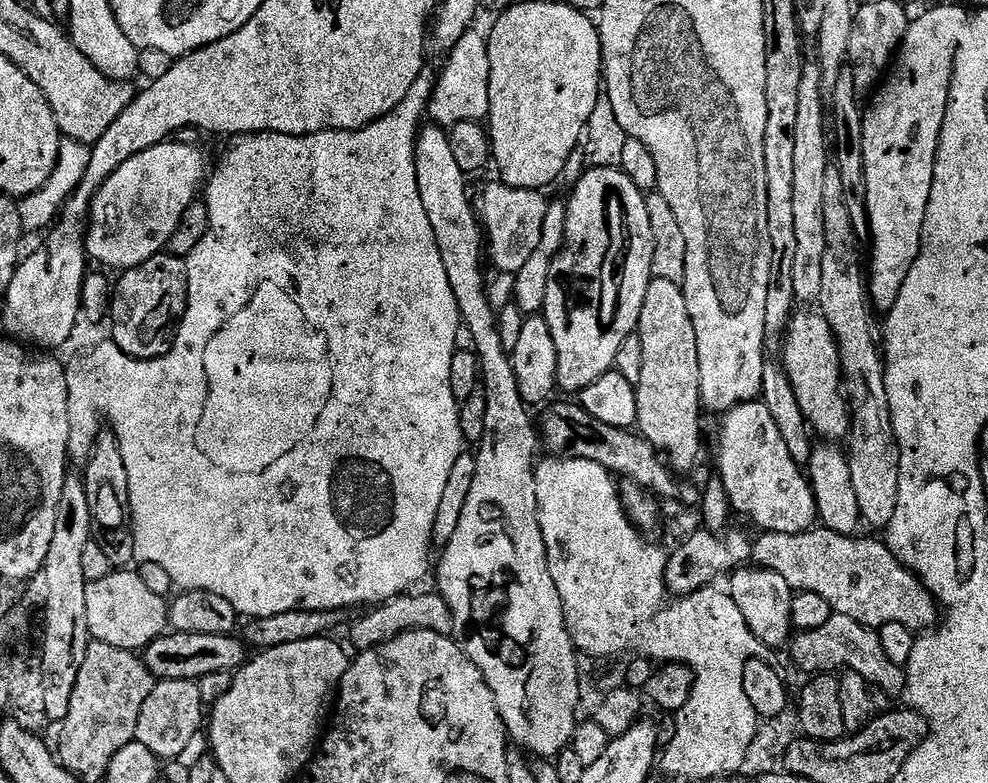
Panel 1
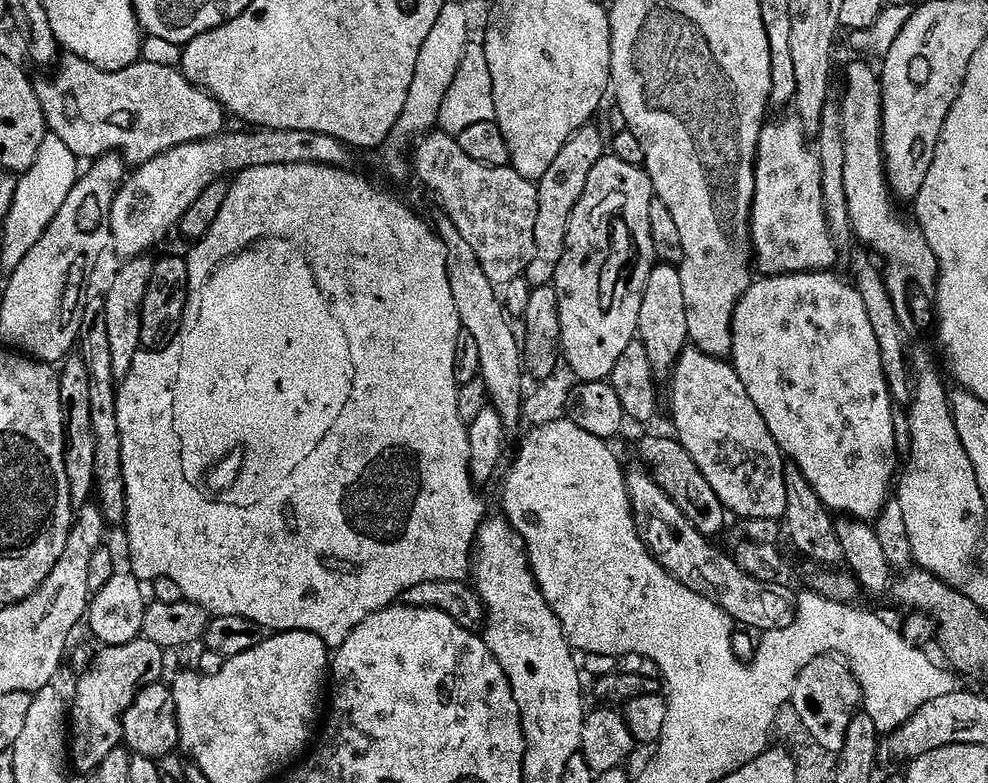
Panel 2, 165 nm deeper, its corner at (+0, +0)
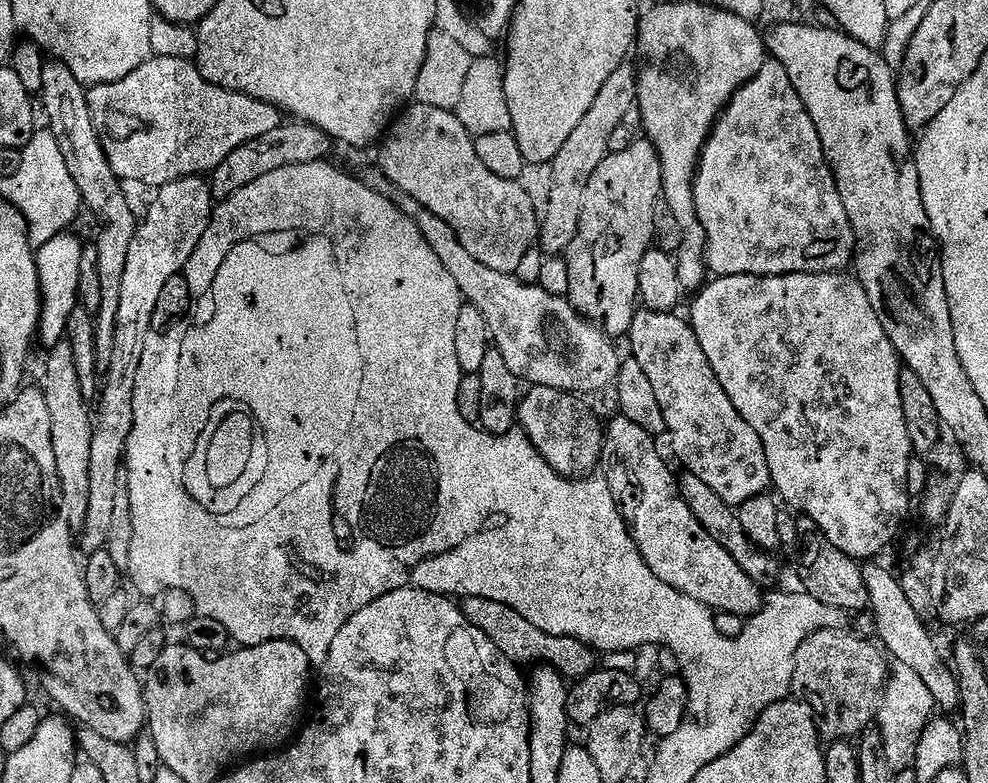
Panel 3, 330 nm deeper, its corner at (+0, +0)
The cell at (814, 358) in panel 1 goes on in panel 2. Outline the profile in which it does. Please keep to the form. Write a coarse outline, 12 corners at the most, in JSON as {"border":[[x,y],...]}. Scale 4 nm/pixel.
{"border":[[753,282],[730,363],[828,511],[872,522],[897,409],[862,294]]}

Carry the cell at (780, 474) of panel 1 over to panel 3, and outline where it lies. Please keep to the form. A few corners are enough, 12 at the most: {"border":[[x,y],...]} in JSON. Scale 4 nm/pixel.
{"border":[[637,310],[626,340],[672,452],[727,504],[765,495],[762,438],[691,323]]}

